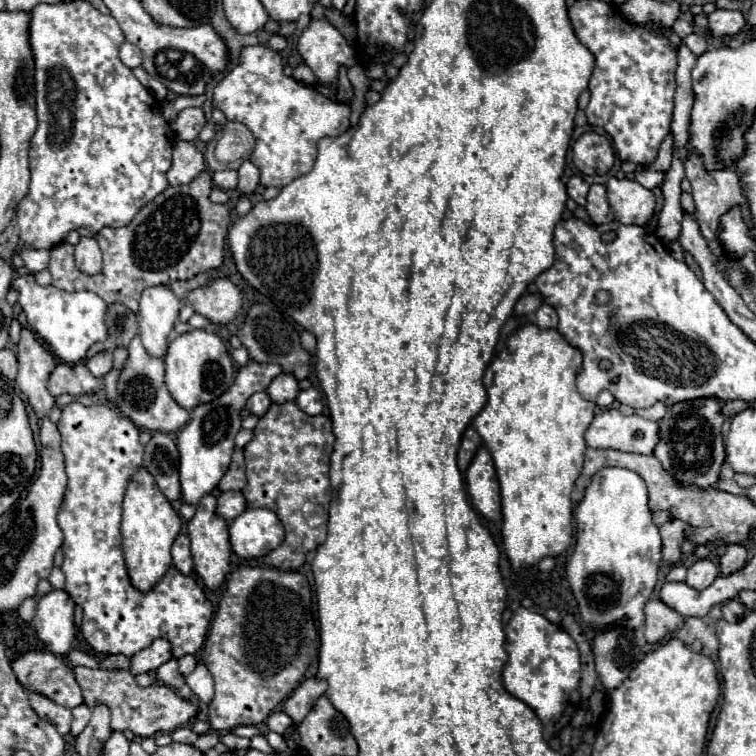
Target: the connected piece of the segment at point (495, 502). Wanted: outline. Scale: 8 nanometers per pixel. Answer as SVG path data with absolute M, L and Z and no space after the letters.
M481 447L467 469L467 489L473 507L489 521L501 521L501 487L493 459L485 447Z

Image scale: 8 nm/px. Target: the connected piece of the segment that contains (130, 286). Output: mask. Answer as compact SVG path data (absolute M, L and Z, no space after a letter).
M203 171L187 185L175 185L165 189L161 195L149 201L129 225L119 229L101 229L97 239L103 251L103 269L97 275L81 273L75 267L73 259L75 247L69 243L59 243L51 249L49 261L53 285L65 291L93 291L105 303L119 301L135 311L141 299L141 291L145 287L167 285L173 281L191 279L205 271L219 269L225 255L231 209L229 205L213 203L209 199L211 189L211 173Z

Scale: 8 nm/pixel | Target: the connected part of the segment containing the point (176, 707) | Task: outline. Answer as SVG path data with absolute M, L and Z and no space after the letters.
M75 667L75 679L83 689L83 697L87 707L95 707L97 703L109 707L111 711L111 729L115 731L133 731L135 737L151 737L159 731L173 731L181 725L185 725L189 719L197 717L199 707L183 697L179 697L171 687L153 683L149 687L137 685L135 677L125 671L103 671L103 669L87 669L87 667Z

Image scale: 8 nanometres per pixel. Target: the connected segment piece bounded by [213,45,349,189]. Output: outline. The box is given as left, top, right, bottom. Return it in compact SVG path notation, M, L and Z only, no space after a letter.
M255 45L255 47L245 47L241 51L241 63L231 69L223 81L215 87L213 93L213 105L221 107L225 117L229 121L239 121L255 137L255 151L251 155L251 161L259 167L261 171L261 183L265 187L285 187L293 179L305 175L311 171L315 157L317 157L317 143L323 137L337 137L343 131L349 129L349 105L329 101L321 93L317 93L313 87L303 85L295 81L293 77L287 77L281 69L281 57L277 51L269 49L269 45Z

